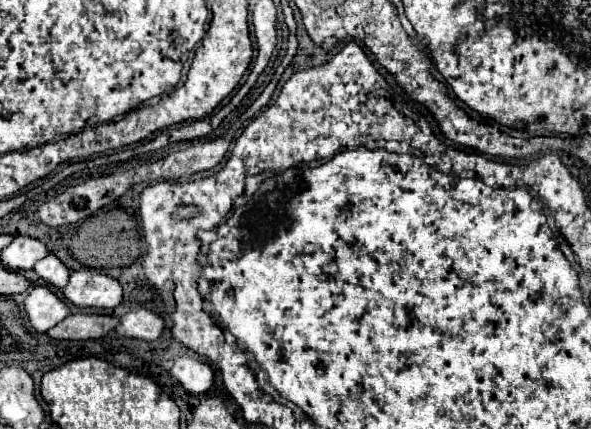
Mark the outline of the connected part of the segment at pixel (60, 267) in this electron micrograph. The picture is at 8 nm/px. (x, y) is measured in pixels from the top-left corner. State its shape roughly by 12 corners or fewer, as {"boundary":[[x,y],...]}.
{"boundary":[[54,256],[34,264],[34,272],[54,288],[64,288],[70,270]]}

